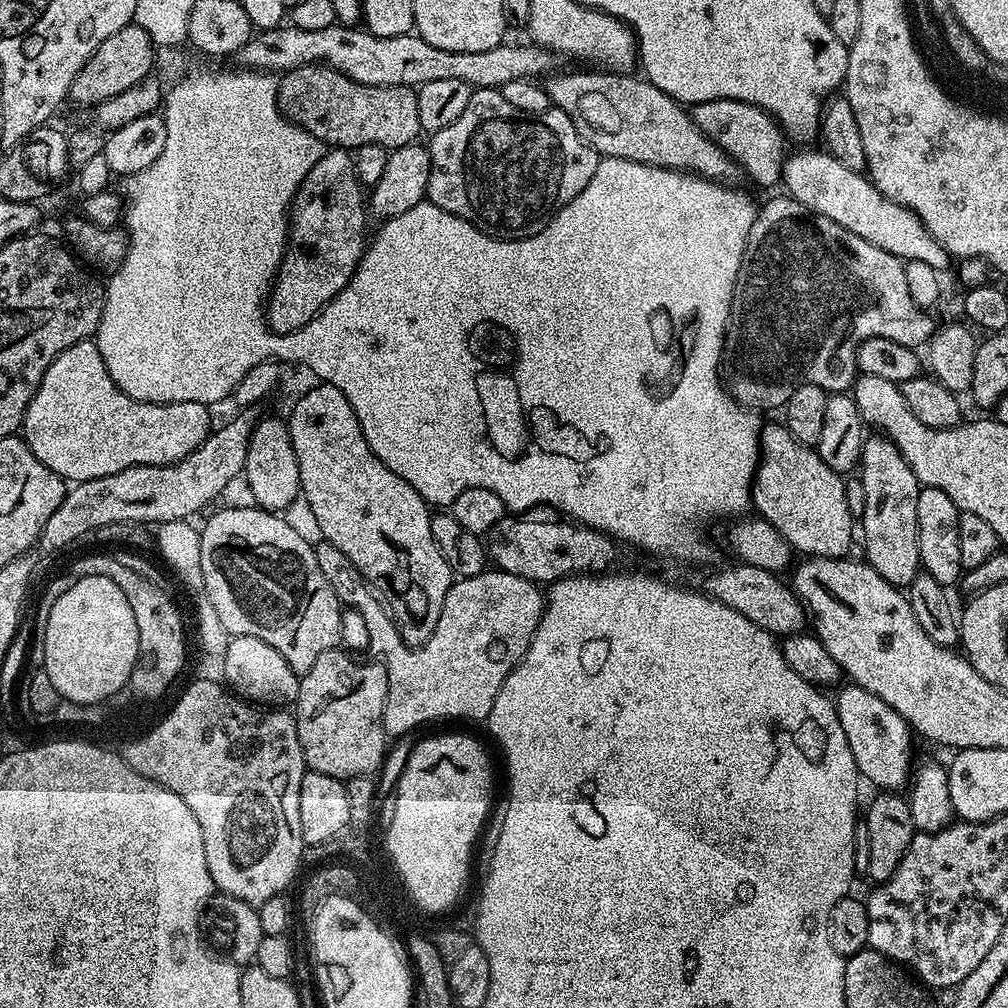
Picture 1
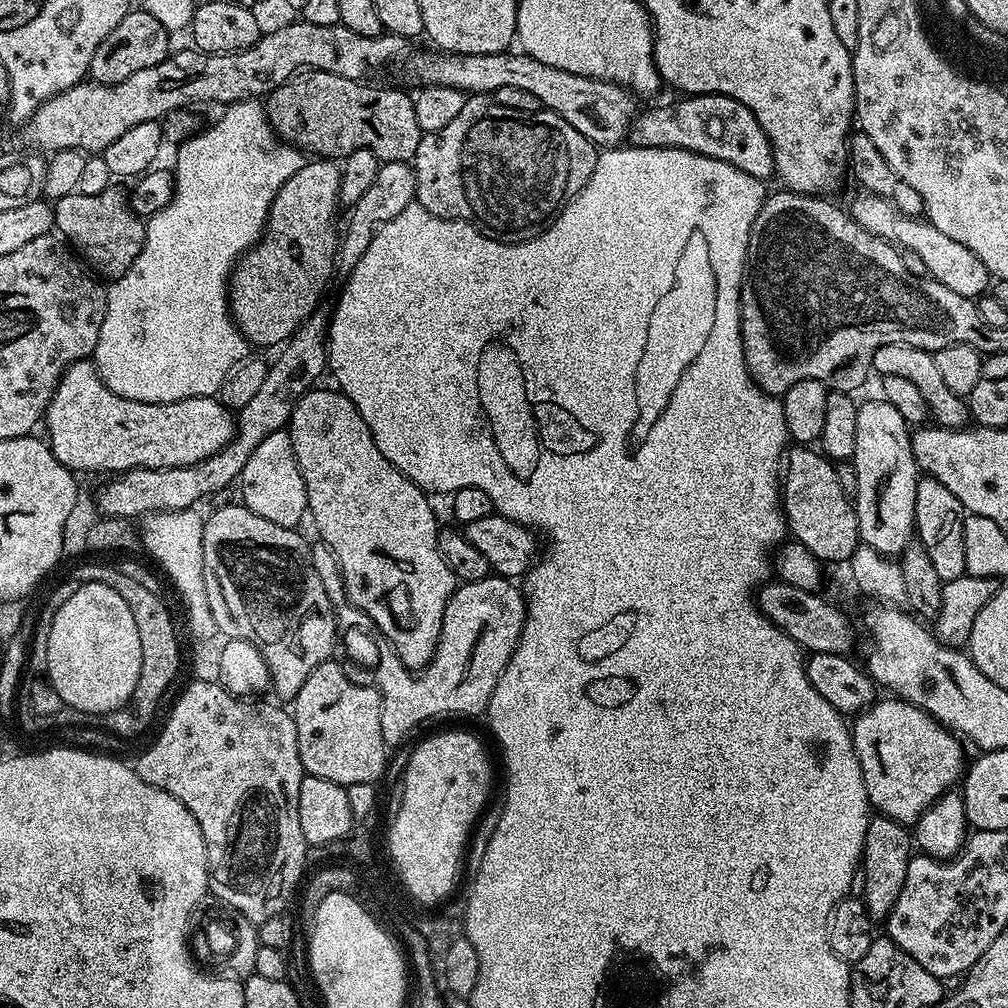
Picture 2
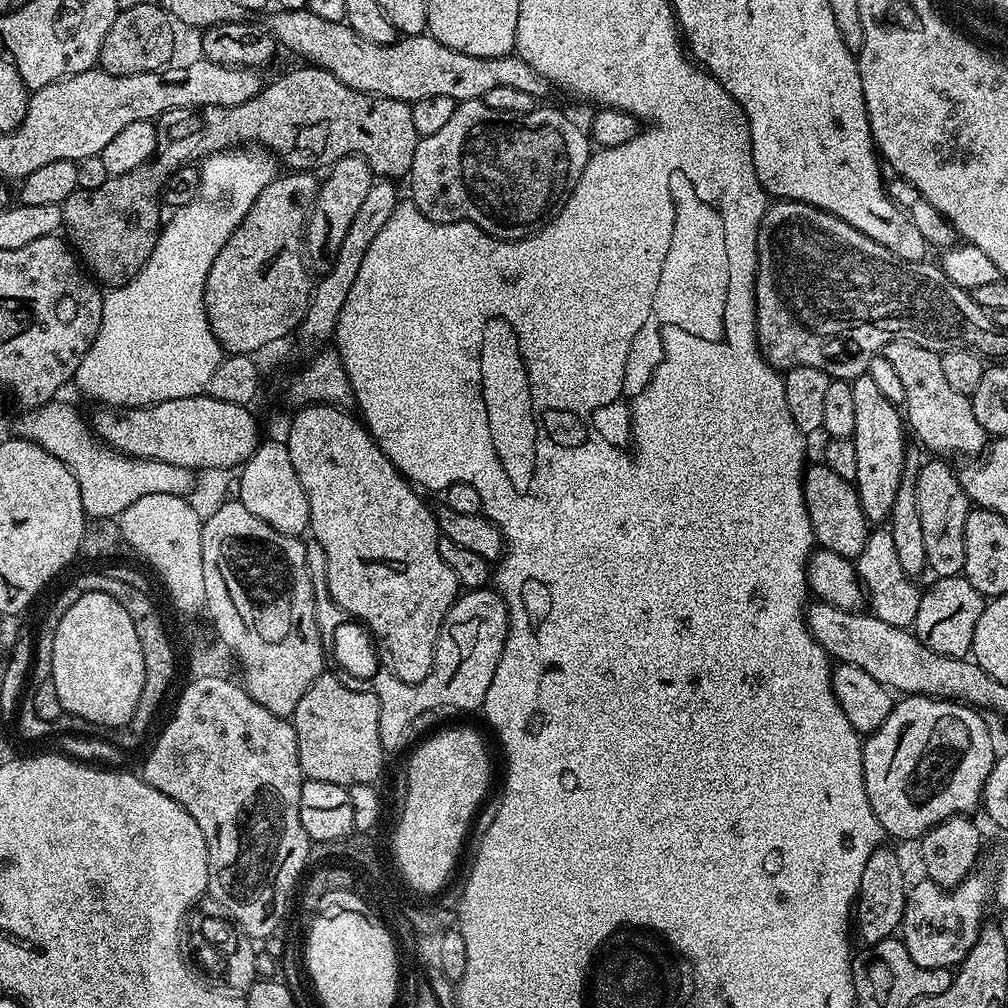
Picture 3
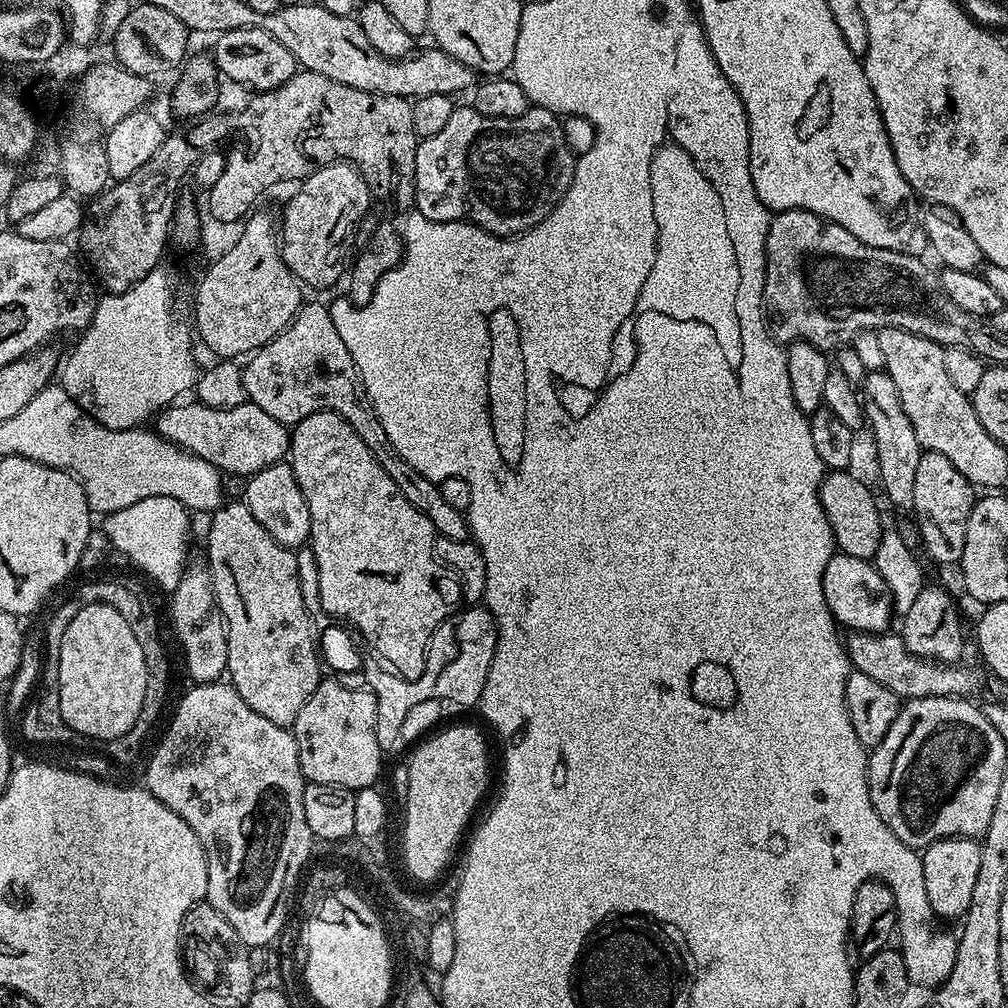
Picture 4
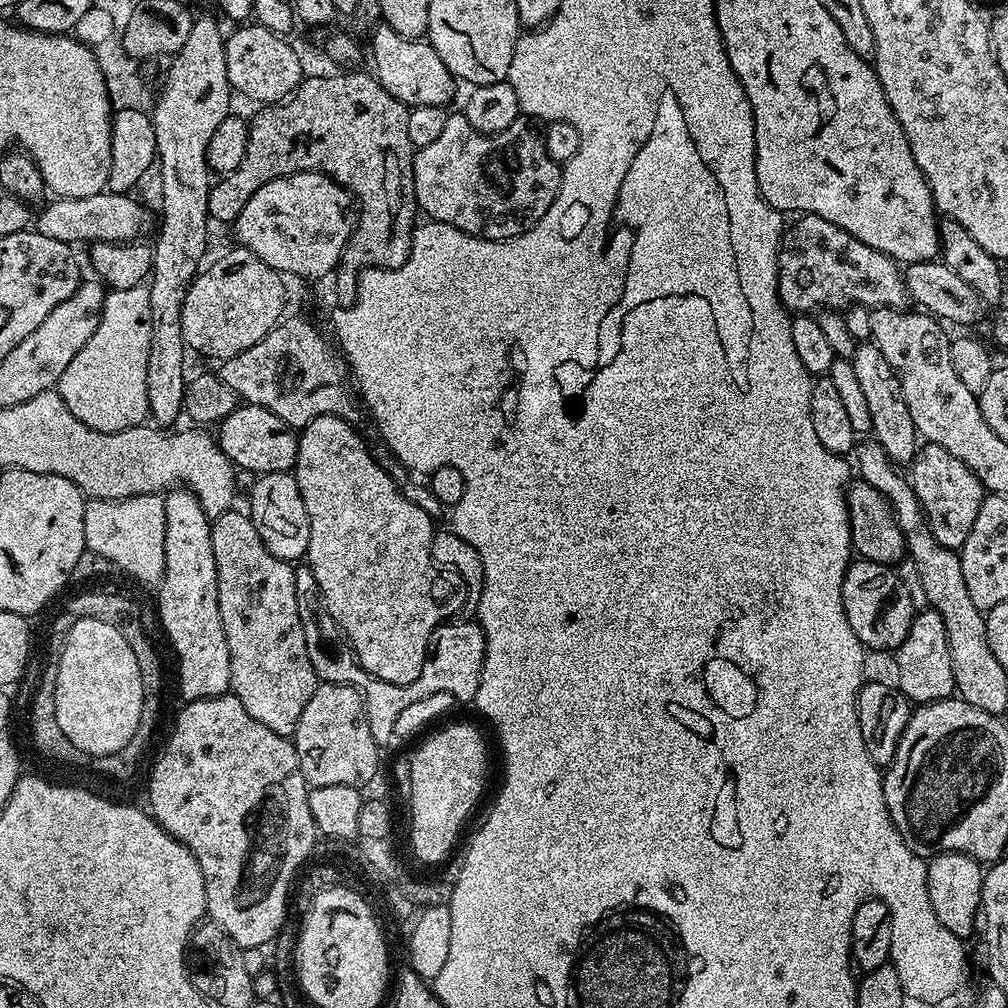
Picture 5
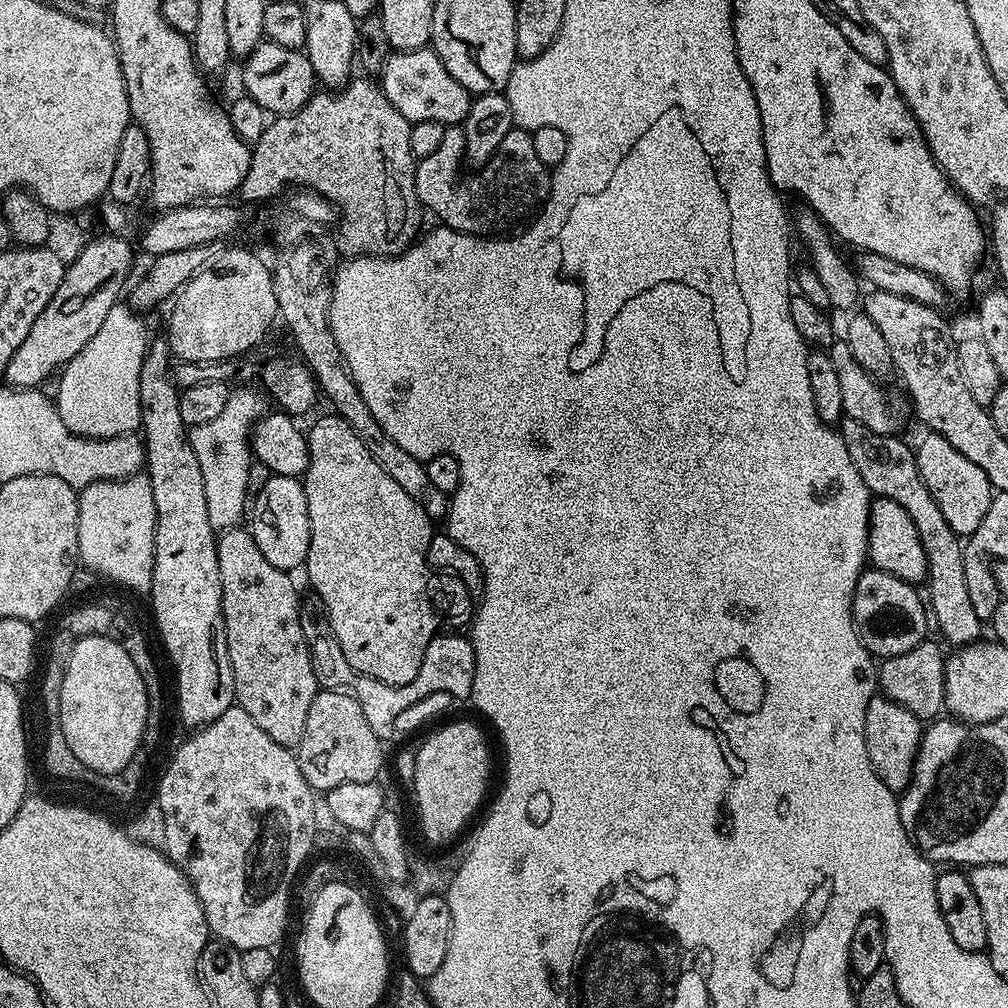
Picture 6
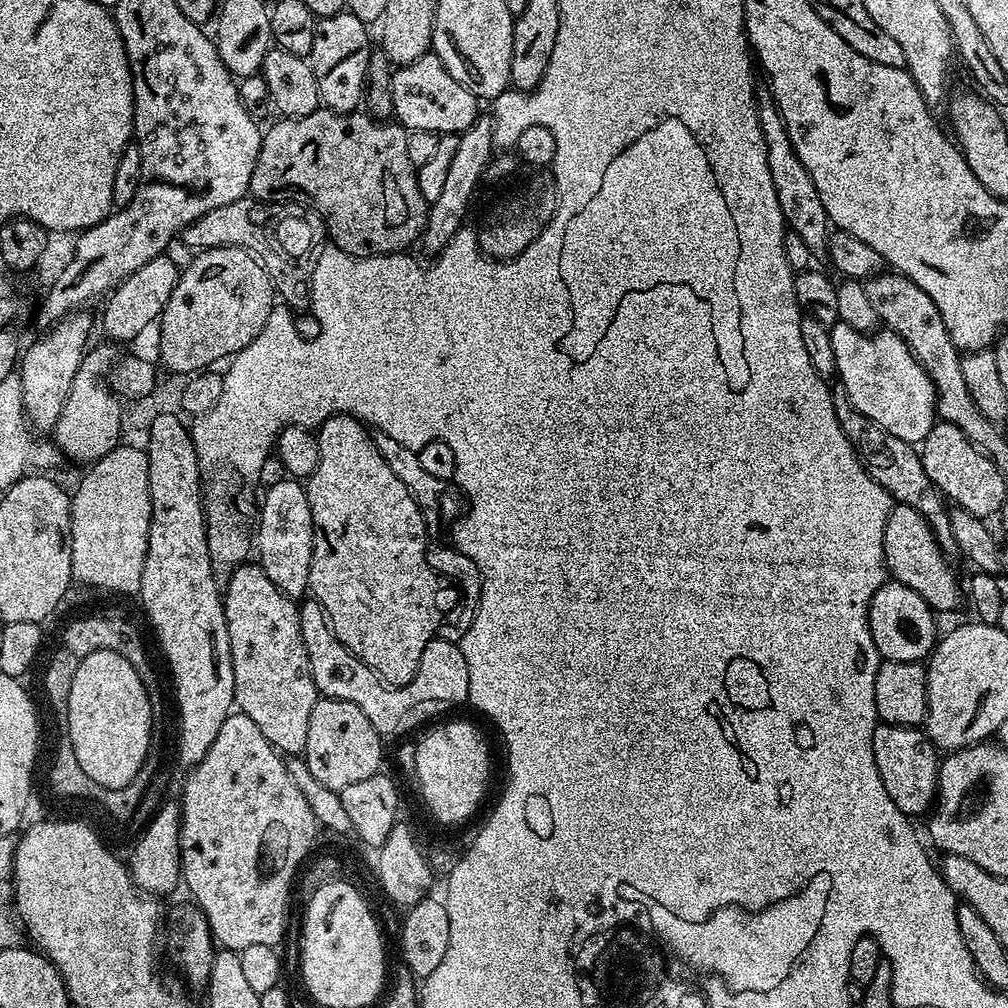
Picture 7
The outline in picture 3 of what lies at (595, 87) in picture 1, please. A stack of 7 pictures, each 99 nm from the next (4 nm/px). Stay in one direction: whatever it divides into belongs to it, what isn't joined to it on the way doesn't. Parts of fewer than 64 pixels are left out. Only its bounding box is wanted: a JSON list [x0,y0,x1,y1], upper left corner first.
[270,8,550,102]

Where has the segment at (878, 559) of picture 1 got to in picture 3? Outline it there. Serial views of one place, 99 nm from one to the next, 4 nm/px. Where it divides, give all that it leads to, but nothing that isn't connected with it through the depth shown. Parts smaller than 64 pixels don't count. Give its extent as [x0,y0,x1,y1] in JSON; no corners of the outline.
[850,374,906,526]

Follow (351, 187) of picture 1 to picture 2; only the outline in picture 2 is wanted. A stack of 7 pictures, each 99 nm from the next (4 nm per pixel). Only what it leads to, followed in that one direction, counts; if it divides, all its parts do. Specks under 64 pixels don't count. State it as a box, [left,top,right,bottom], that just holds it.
[228,158,342,345]

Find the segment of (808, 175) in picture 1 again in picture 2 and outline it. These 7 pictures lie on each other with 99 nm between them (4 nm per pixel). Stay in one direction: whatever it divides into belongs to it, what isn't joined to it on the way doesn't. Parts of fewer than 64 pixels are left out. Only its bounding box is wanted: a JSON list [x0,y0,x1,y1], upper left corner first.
[850,191,989,300]

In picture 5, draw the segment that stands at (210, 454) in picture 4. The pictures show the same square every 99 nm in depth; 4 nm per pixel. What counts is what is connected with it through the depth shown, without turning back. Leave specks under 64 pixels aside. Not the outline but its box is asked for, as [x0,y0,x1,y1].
[218,403,300,474]

